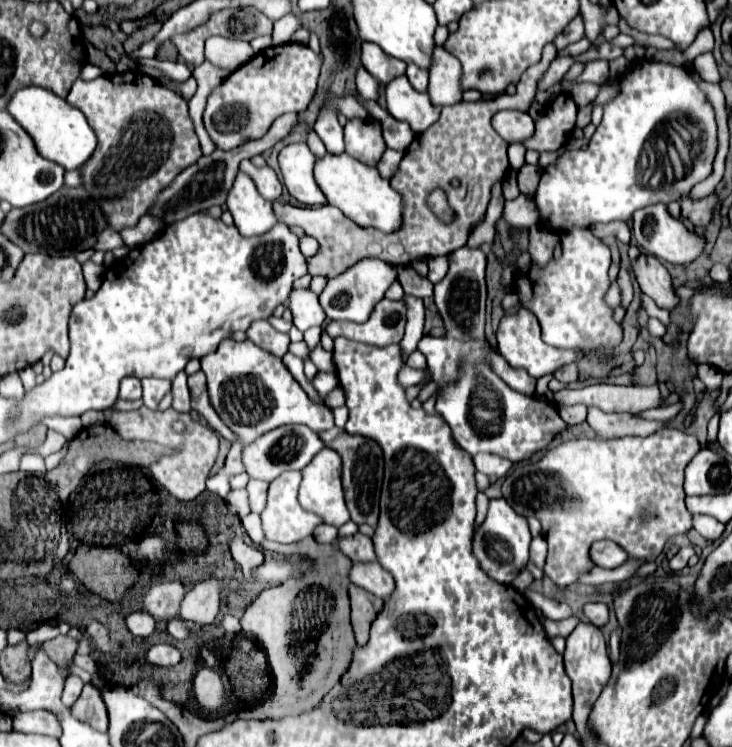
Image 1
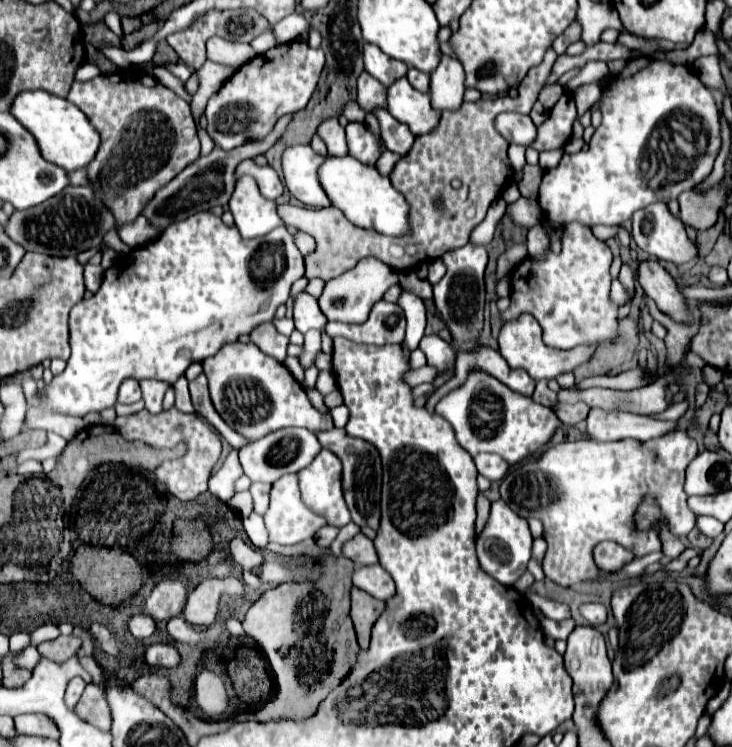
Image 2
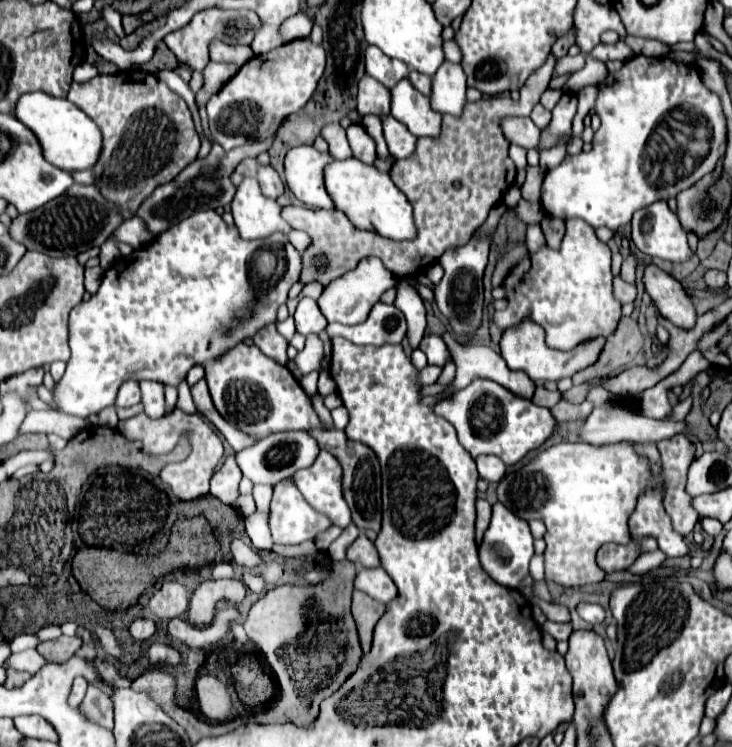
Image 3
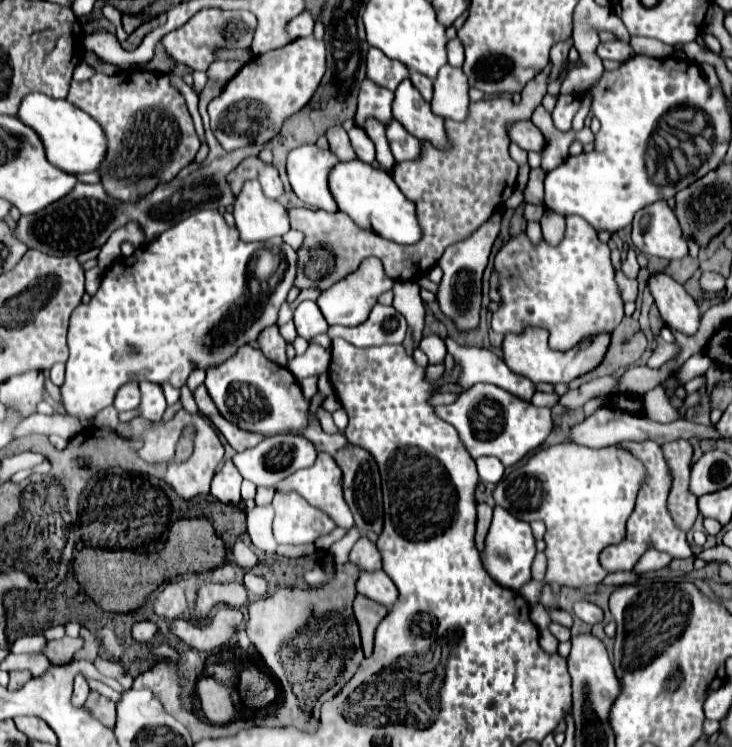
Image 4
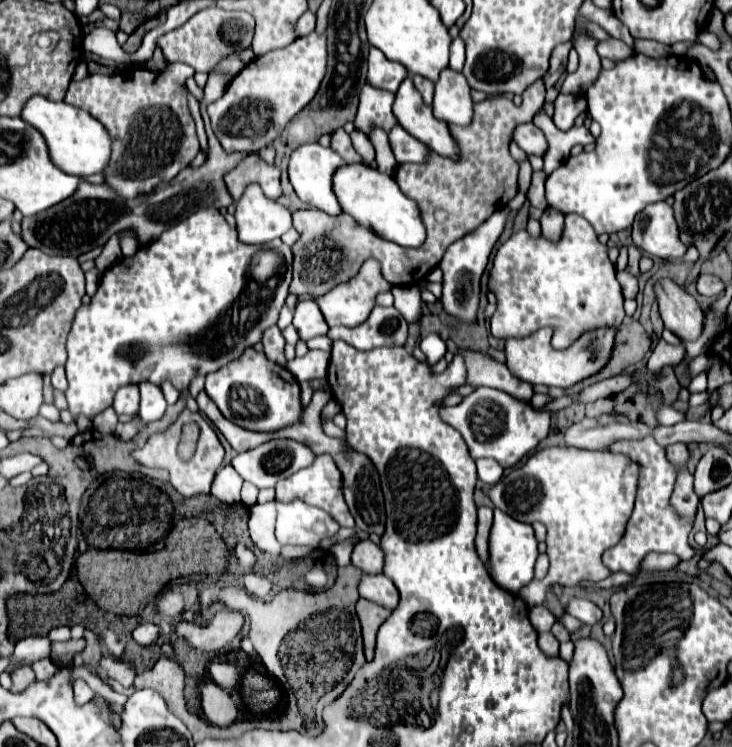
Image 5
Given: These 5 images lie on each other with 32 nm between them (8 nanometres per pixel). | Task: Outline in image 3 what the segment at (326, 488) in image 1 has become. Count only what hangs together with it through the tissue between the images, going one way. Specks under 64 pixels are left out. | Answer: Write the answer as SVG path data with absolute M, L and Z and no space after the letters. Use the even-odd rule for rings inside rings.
M322 450L310 468L297 471L292 478L298 490L302 492L304 500L316 512L322 514L324 506L328 506L326 514L334 520L332 522L334 526L346 528L352 522L350 508L342 496L342 468L340 468L340 462L330 452ZM328 470L330 470L330 480L324 480ZM332 506L336 514L332 512Z

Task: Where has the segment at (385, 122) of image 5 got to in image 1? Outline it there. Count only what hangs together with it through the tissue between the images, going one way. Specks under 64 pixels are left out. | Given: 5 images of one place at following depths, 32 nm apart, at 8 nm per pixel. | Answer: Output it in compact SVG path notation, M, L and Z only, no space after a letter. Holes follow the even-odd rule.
M362 66L356 70L356 86L358 86L358 92L362 94L362 98L368 98L368 100L378 98L378 82Z

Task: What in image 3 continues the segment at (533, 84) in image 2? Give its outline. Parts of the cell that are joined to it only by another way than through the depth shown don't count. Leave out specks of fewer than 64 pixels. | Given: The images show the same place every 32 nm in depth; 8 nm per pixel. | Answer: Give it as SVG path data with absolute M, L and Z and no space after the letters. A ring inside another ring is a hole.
M550 52L548 60L536 72L532 72L532 76L528 76L528 80L524 82L524 88L520 88L520 98L518 100L496 96L496 98L482 98L482 100L472 102L472 104L468 102L464 106L464 116L442 116L440 140L432 140L428 136L418 138L414 154L410 158L394 162L394 166L390 170L390 178L406 194L408 202L414 204L414 224L416 224L416 230L418 230L416 240L398 240L396 242L396 240L388 240L388 238L384 238L376 232L360 230L340 210L312 210L312 208L284 206L282 208L284 220L292 228L308 232L310 238L312 238L312 246L308 248L306 254L302 254L302 276L300 276L300 280L304 284L308 284L312 280L318 280L318 282L322 282L322 286L328 286L328 282L332 282L334 278L340 278L348 270L356 268L356 264L366 256L380 258L384 262L384 266L394 276L414 276L420 270L424 270L428 264L436 262L438 256L442 256L448 248L466 244L472 238L474 230L486 220L490 208L496 206L504 198L508 186L514 182L514 176L516 176L514 162L508 158L508 140L498 126L500 118L502 116L530 116L532 108L540 100L540 94L548 88L552 72L554 72L554 56Z

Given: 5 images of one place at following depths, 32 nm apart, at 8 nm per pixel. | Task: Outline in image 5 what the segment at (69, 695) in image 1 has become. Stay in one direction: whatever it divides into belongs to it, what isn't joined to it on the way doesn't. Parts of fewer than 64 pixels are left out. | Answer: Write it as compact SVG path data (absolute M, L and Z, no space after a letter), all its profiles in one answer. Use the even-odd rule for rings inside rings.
M76 680L74 682L74 700L76 700L76 704L86 704L86 702L90 702L92 700L92 696L94 696L94 692L90 690L90 686L84 682L84 680Z

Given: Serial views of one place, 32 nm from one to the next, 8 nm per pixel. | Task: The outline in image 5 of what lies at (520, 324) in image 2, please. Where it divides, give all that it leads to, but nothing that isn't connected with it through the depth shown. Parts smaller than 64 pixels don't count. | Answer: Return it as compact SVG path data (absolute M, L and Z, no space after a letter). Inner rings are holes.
M540 328L538 332L532 332L532 336L526 336L522 340L506 340L504 342L504 354L506 354L506 366L510 372L530 384L546 384L546 386L560 386L570 388L572 384L596 374L600 368L604 368L610 360L612 346L614 346L614 334L616 328L600 328L594 332L582 334L570 348L566 350L554 350L550 346L552 328Z

